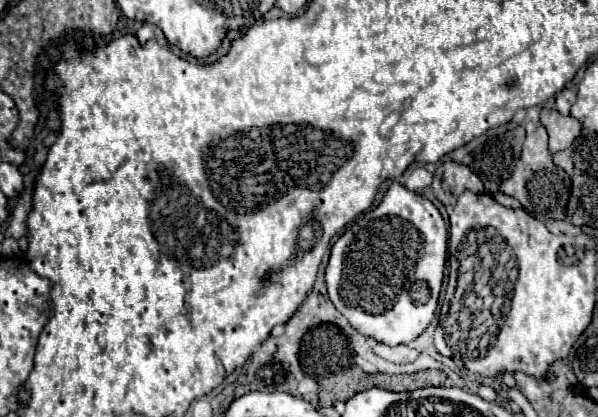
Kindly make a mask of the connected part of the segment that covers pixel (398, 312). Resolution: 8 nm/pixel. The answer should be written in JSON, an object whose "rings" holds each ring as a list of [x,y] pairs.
{"rings":[[[393,181],[387,189],[387,193],[383,195],[381,203],[363,213],[331,247],[331,257],[329,257],[329,263],[325,267],[325,277],[327,277],[327,289],[329,289],[329,297],[333,301],[333,305],[337,307],[337,311],[341,315],[347,317],[347,321],[351,323],[351,327],[355,331],[359,331],[361,335],[367,335],[367,337],[373,337],[377,339],[379,343],[385,343],[385,345],[407,345],[411,343],[415,337],[419,337],[427,327],[429,323],[433,321],[433,315],[435,315],[435,309],[437,309],[437,299],[439,299],[439,293],[441,293],[441,283],[443,283],[443,271],[445,271],[445,259],[447,259],[447,227],[445,227],[445,221],[439,213],[439,209],[423,195],[415,193],[415,191],[409,191],[405,189],[401,183]]]}

